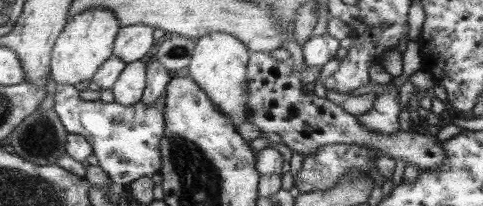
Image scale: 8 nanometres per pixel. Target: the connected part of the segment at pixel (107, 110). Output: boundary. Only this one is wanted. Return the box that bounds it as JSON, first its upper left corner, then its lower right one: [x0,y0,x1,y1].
[54,83,165,189]

